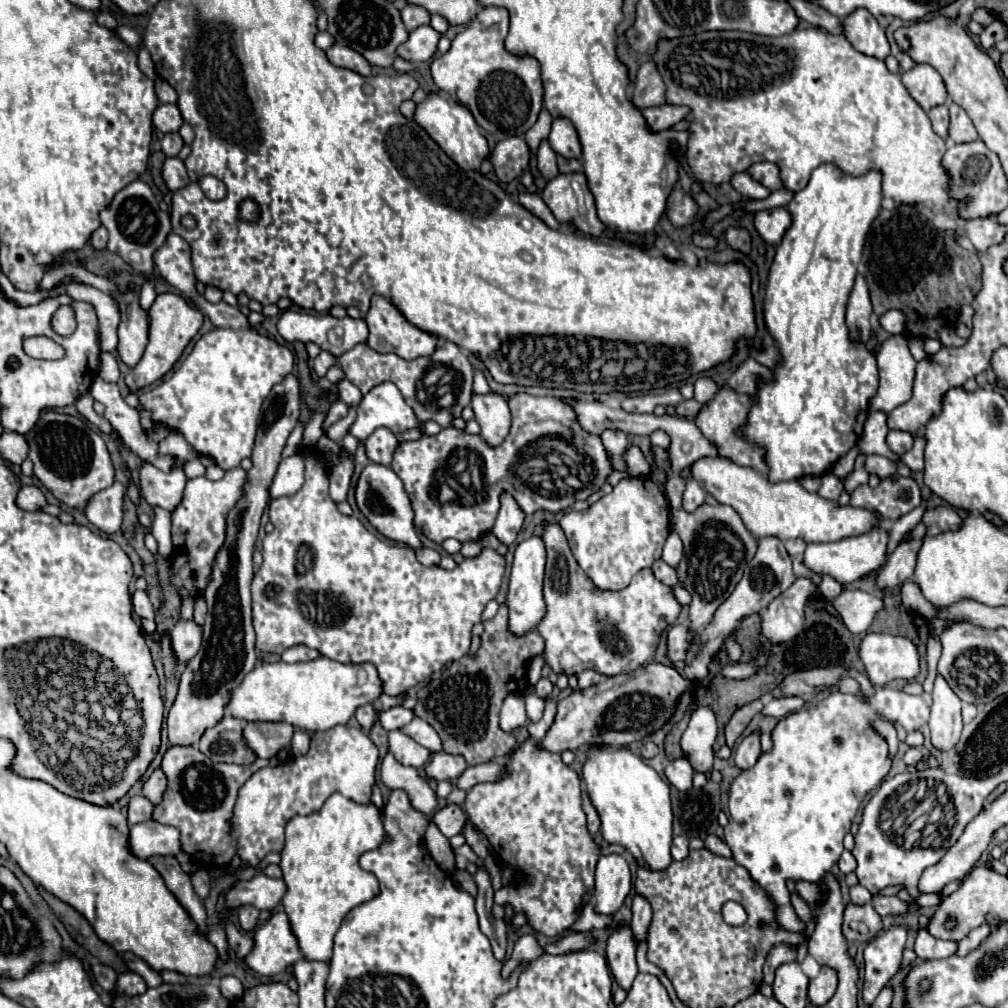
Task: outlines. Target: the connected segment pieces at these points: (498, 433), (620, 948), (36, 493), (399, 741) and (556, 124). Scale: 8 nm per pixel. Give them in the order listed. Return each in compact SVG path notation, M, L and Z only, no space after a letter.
M496 392L472 396L472 410L482 428L480 436L486 440L486 444L492 448L500 446L510 432L510 408L506 400Z
M624 928L612 934L606 942L606 962L610 968L612 978L622 990L630 990L638 966L636 966L636 942L632 938L632 930Z
M22 486L20 492L18 492L18 498L16 498L16 504L18 504L22 510L36 512L36 510L40 510L42 506L46 506L46 498L44 498L44 494L40 492L40 488L36 488L36 486Z
M402 730L388 732L388 744L390 744L390 752L394 754L394 758L404 766L420 768L420 766L426 764L428 756L430 756L430 752L424 746L414 742Z
M556 118L552 122L552 132L548 136L548 142L554 148L554 152L564 158L578 158L578 160L582 158L582 148L576 128L568 118Z

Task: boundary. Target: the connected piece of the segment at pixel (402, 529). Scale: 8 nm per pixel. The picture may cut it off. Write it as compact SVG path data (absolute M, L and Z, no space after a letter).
M370 462L356 484L356 502L360 512L368 518L368 522L386 538L394 540L394 542L402 542L408 544L410 548L420 548L422 542L416 528L414 528L414 512L410 506L410 498L402 486L402 480L394 474L394 470L390 466L382 466L376 462Z

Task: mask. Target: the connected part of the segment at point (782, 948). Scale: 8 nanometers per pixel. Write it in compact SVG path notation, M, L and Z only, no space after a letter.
M776 944L766 956L766 962L762 968L762 982L772 984L776 966L784 962L794 962L794 960L796 960L796 948L792 944Z

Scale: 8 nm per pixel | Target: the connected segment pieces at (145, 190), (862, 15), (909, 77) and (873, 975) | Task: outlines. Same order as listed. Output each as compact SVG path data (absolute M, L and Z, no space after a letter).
M134 180L126 188L122 188L110 202L108 208L100 212L102 226L106 226L110 240L108 250L118 254L124 262L128 262L138 272L150 272L154 268L154 252L164 244L170 228L170 216L158 208L158 200L154 198L150 186L142 180Z
M862 8L844 18L844 36L858 52L866 56L886 60L886 56L890 54L890 44L884 28L880 28L876 18Z
M918 64L916 68L902 74L902 82L912 98L928 112L934 106L946 104L948 92L942 76L930 64Z
M892 926L882 930L864 948L864 986L862 1000L872 1006L886 982L898 972L902 964L902 952L906 944L906 930L902 926Z

